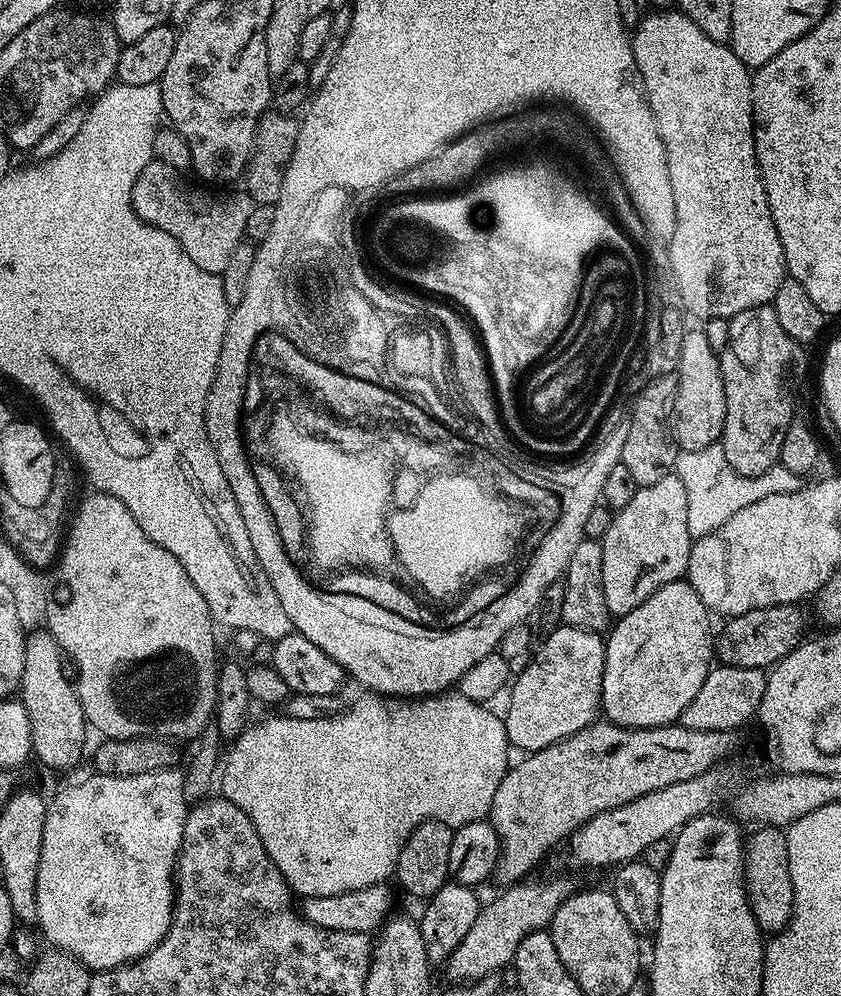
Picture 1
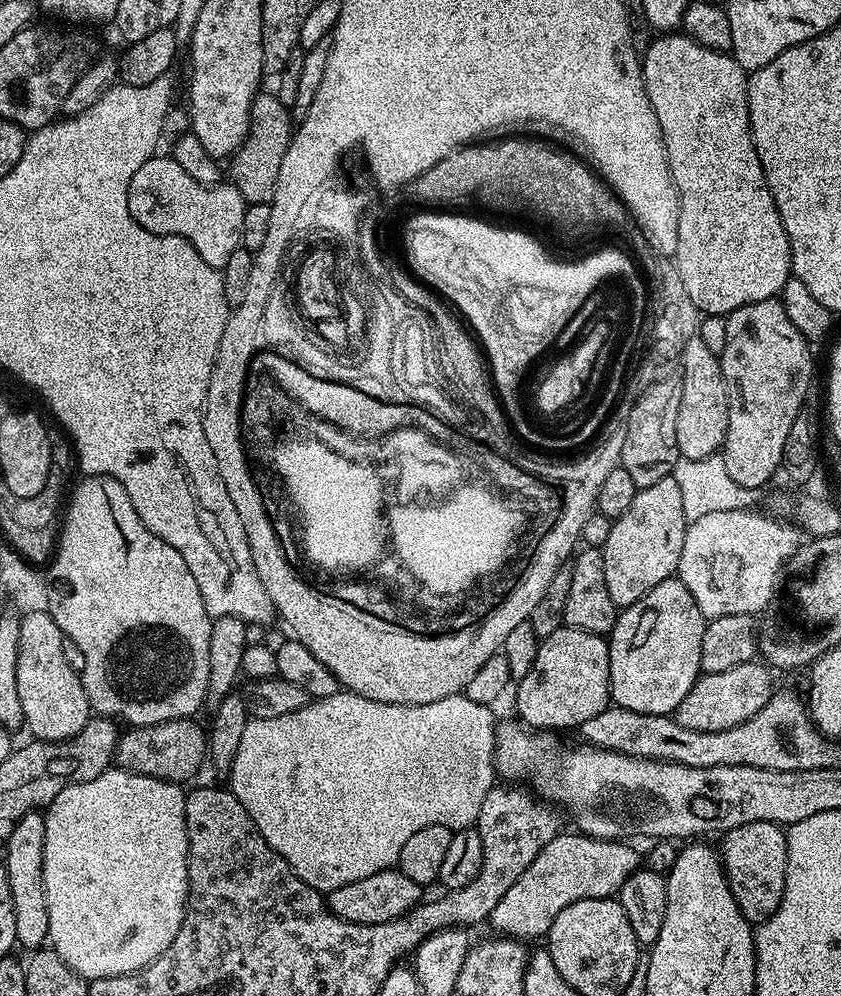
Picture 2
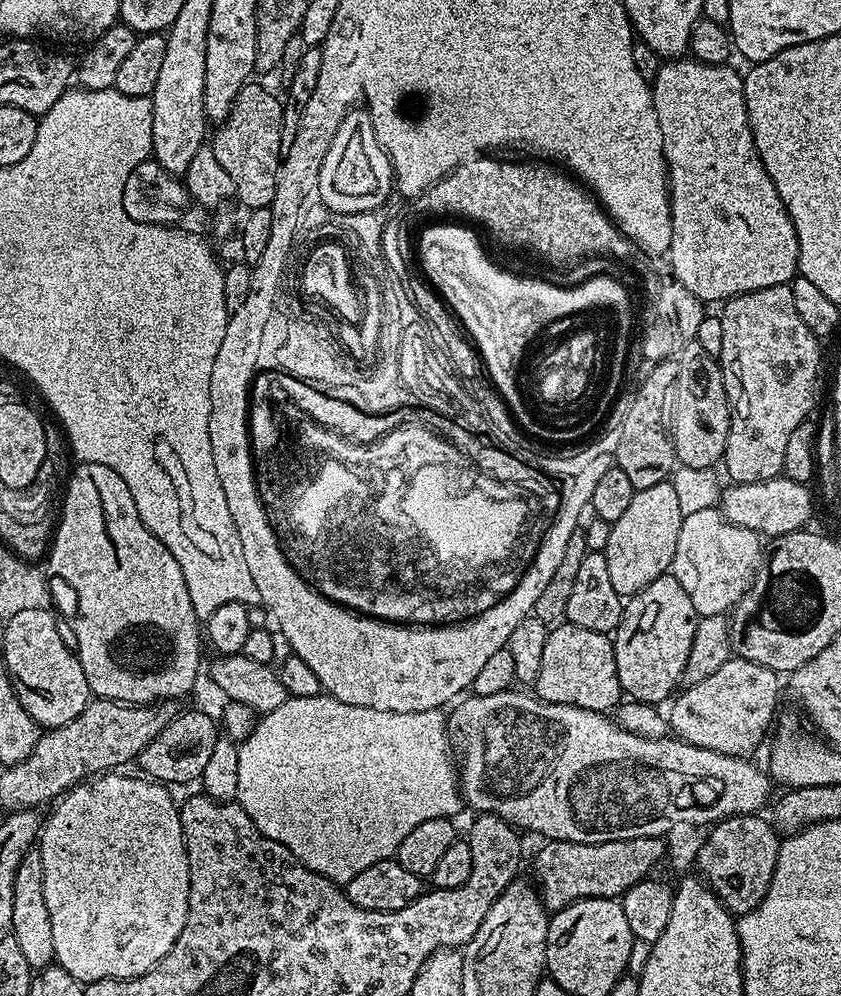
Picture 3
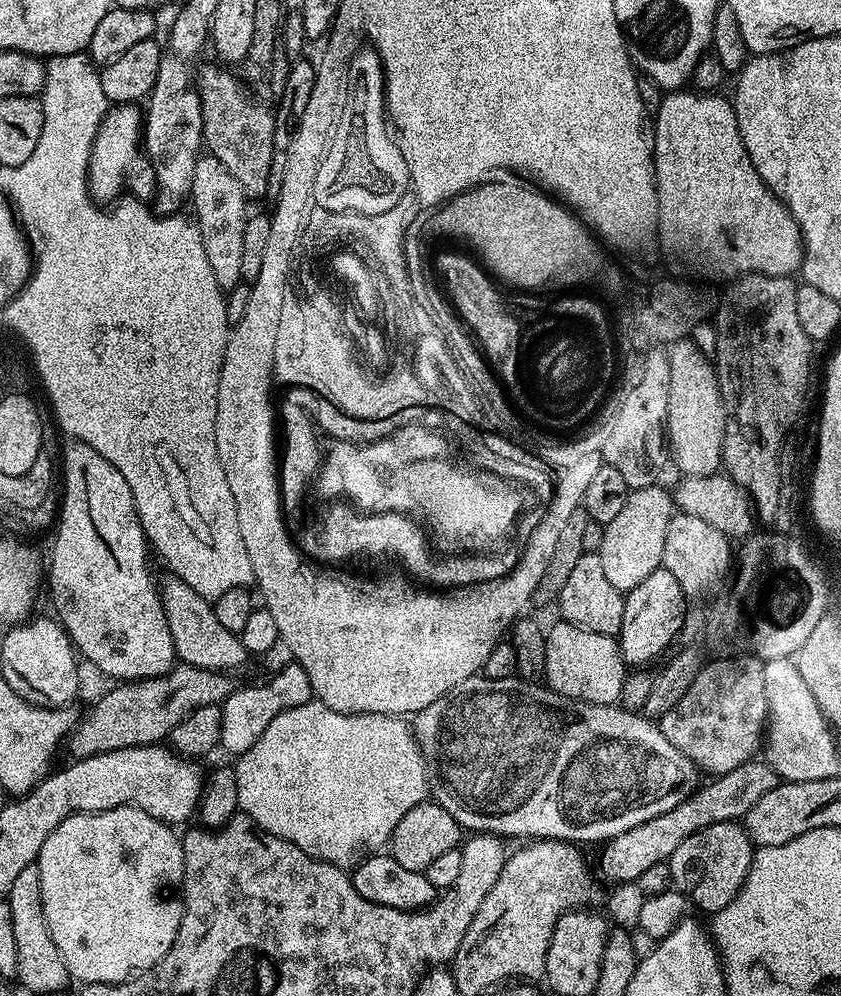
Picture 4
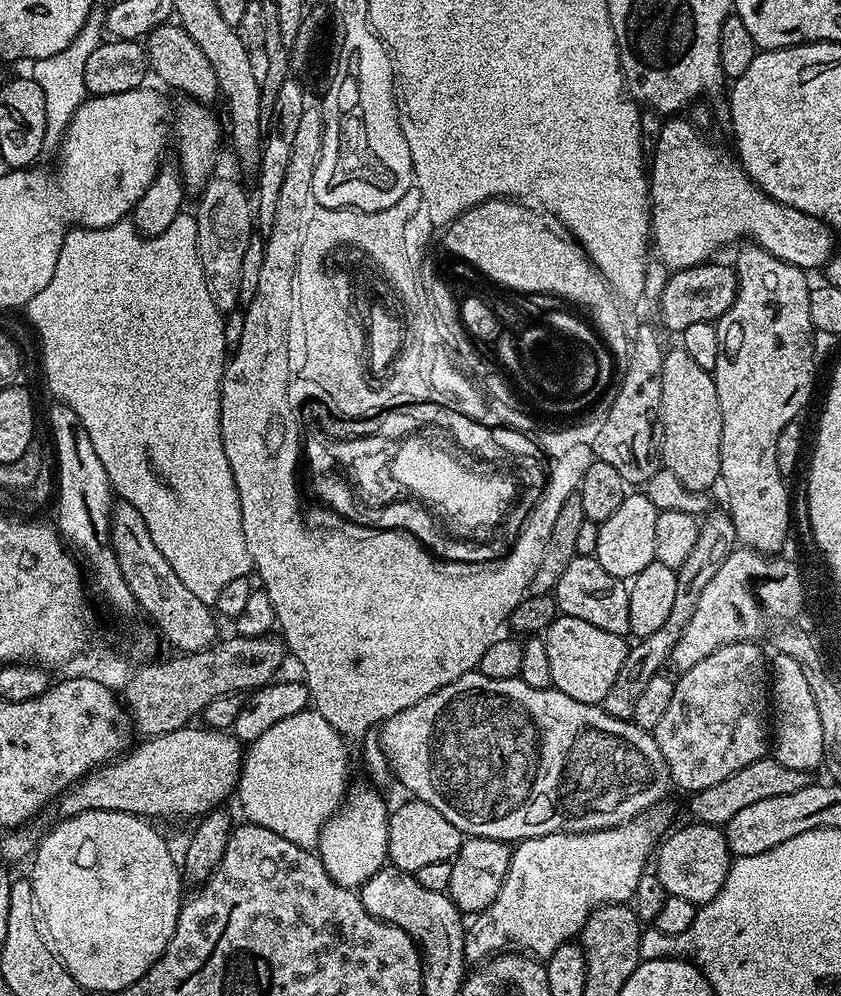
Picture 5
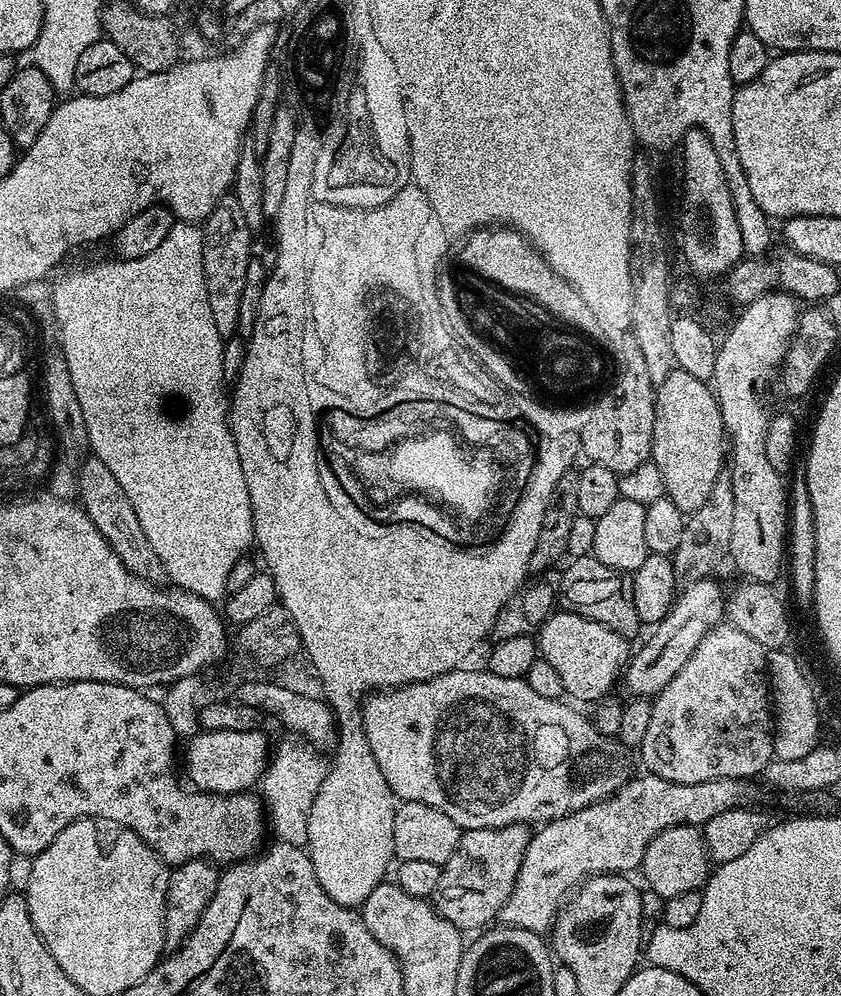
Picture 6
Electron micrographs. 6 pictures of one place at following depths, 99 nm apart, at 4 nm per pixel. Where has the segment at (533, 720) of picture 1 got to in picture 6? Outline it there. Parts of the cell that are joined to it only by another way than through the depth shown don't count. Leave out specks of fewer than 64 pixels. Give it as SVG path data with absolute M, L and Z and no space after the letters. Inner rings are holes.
M563 610L553 611L538 629L539 655L554 666L558 678L562 678L565 693L572 695L573 701L597 702L613 691L630 659L628 644L629 641L614 630Z

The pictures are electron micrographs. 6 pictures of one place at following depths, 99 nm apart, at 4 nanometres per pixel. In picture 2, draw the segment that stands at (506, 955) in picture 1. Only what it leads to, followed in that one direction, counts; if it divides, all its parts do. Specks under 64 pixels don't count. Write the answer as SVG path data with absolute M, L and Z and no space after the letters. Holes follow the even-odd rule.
M572 830L561 831L542 846L538 858L526 866L522 878L502 894L502 902L488 915L487 927L492 927L496 931L493 933L501 937L521 942L529 942L535 936L547 937L548 925L566 906L590 898L606 900L619 893L626 878L642 864L641 853L636 853L630 845L622 840L596 840Z

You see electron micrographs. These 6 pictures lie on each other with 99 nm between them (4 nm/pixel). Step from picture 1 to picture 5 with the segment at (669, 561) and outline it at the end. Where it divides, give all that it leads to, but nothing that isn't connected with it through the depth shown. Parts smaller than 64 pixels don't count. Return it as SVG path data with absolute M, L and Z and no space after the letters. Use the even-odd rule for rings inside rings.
M632 490L625 495L622 506L618 506L614 514L610 514L610 518L599 521L595 558L602 566L602 570L606 570L606 574L614 574L619 580L628 582L652 564L656 559L654 533L659 513L660 510L648 495L640 490Z

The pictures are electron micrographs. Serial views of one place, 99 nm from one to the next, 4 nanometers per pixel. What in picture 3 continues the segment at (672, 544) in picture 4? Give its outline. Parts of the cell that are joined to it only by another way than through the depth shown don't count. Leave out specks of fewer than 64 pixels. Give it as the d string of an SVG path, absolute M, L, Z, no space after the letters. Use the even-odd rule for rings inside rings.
M719 507L685 516L682 530L678 530L678 546L674 546L670 574L682 582L682 590L686 590L690 602L694 602L697 617L731 613L736 604L749 595L762 560L760 541L761 537L750 529L732 525Z

